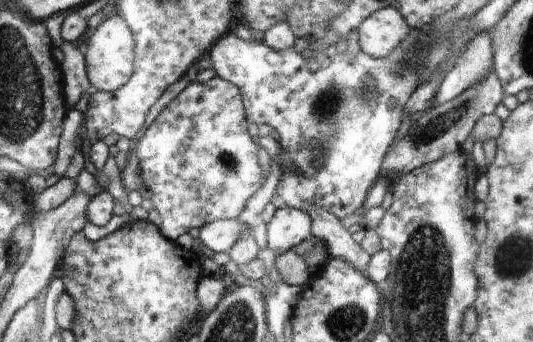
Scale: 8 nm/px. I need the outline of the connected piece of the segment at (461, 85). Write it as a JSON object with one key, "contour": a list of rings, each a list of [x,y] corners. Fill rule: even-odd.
{"contour":[[[483,31],[480,36],[470,40],[466,52],[457,57],[456,64],[444,75],[434,105],[453,100],[482,80],[482,76],[488,76],[494,66],[493,52],[491,31]]]}

